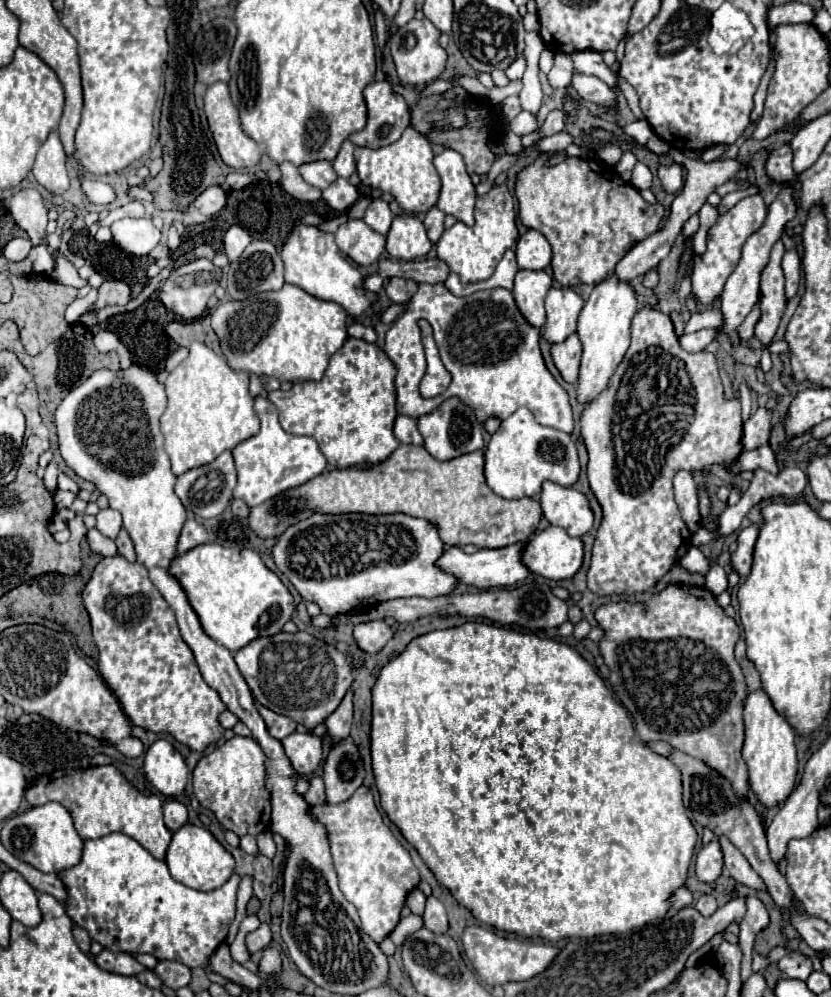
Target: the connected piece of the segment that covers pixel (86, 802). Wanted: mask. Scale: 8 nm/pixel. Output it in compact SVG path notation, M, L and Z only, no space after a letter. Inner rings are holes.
M113 765L71 769L61 775L43 777L27 789L25 799L29 805L43 805L49 801L61 803L73 817L75 829L83 839L99 839L109 833L125 833L141 843L155 859L165 859L165 851L171 843L171 831L163 823L161 799L157 795L141 795Z

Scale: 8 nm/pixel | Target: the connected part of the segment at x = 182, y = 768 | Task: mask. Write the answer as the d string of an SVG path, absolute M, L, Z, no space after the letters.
M157 739L147 751L143 761L145 779L165 797L175 799L185 791L189 769L181 753L165 739Z

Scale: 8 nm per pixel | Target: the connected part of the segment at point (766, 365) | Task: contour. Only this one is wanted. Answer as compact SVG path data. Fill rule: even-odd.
M777 241L771 249L771 259L761 273L761 321L755 327L755 337L765 345L763 355L761 355L761 369L763 373L769 373L771 369L771 353L769 345L773 341L773 335L777 331L779 319L785 311L785 277L781 269L781 257L785 253L785 247L781 241Z

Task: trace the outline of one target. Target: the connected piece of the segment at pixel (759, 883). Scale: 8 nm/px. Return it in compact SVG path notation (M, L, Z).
M719 837L721 841L721 849L723 849L723 857L725 857L725 873L729 877L733 877L735 881L757 889L757 891L765 891L765 883L763 879L751 869L749 861L743 857L743 853L727 839L727 837Z

